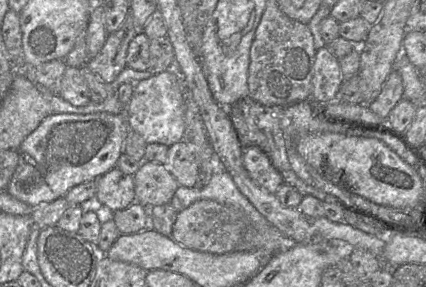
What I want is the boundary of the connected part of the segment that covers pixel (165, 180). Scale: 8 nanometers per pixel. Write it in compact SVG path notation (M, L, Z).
M143 161L133 180L136 202L148 209L169 203L179 187L167 167L159 162Z

